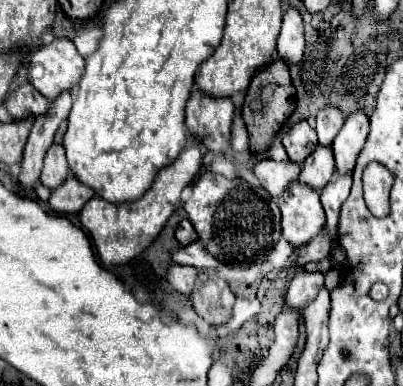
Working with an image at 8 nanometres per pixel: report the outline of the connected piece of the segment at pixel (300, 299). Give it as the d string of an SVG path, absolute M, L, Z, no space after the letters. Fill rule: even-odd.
M300 268L288 286L286 304L290 308L302 312L304 306L308 306L308 302L312 302L316 298L316 294L320 292L320 286L324 286L324 274L320 274L320 272L308 274L306 270Z

